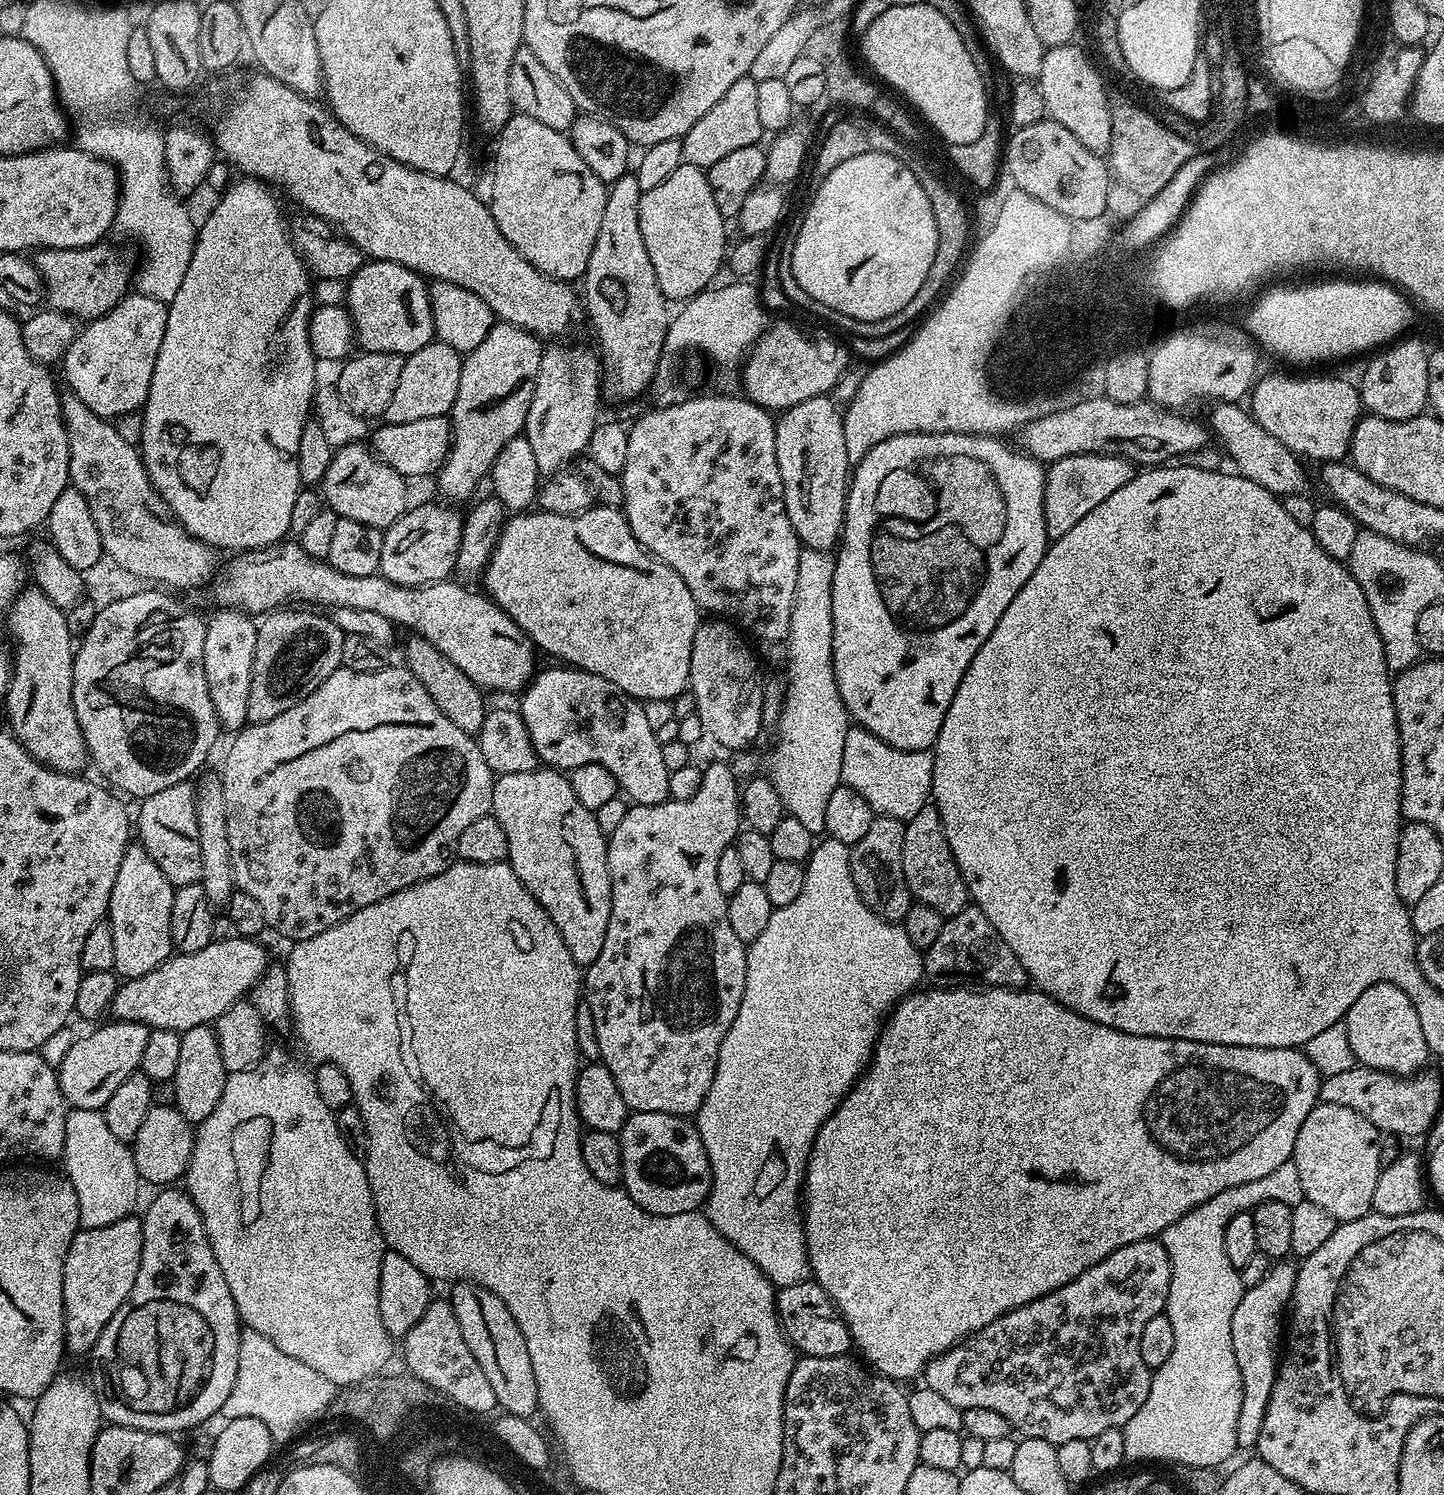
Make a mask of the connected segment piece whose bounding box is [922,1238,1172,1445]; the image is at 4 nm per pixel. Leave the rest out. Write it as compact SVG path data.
M1160 1239L1130 1242L1130 1246L1122 1246L1118 1250L1114 1250L1114 1254L1110 1254L1106 1258L1102 1258L1102 1262L1090 1266L1090 1270L1082 1270L1082 1274L1078 1274L1078 1278L1066 1282L1066 1286L1058 1286L1058 1290L1050 1290L1050 1294L1046 1294L1026 1306L1002 1314L994 1322L990 1322L982 1330L975 1332L973 1336L961 1340L959 1344L954 1345L941 1356L933 1356L923 1370L923 1383L930 1390L942 1394L952 1405L958 1406L962 1410L970 1406L983 1406L986 1410L995 1410L998 1414L1002 1414L1002 1418L1006 1418L1006 1422L1015 1431L1017 1428L1021 1432L1019 1434L1021 1437L1042 1438L1055 1445L1075 1440L1091 1441L1098 1434L1102 1434L1102 1430L1123 1428L1130 1422L1130 1418L1134 1418L1134 1414L1138 1414L1138 1410L1142 1410L1142 1402L1146 1402L1146 1394L1150 1394L1153 1369L1148 1368L1146 1362L1142 1362L1142 1329L1146 1327L1146 1322L1150 1322L1150 1318L1161 1315L1167 1309L1171 1277L1170 1258L1166 1254L1166 1246Z

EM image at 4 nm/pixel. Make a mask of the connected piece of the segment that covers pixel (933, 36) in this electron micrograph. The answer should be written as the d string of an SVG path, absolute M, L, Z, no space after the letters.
M893 3L886 14L878 14L878 18L874 18L874 22L862 33L862 40L864 56L869 66L881 76L879 79L889 89L899 93L917 113L920 111L932 123L933 130L945 140L945 145L974 142L982 137L990 111L988 92L984 89L987 88L986 81L978 66L974 66L974 58L970 58L970 50L966 50L962 34L954 30L946 14L934 10L934 6L898 6Z

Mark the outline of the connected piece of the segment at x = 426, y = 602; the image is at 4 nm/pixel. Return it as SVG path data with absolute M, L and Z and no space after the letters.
M281 542L272 544L269 548L248 550L237 560L232 560L228 568L221 567L215 573L211 581L212 596L217 600L221 609L235 608L249 614L267 614L281 606L288 606L291 600L299 596L305 596L308 600L321 600L324 604L330 604L333 609L340 607L353 607L354 610L370 610L382 614L393 625L401 624L409 628L409 633L426 638L430 646L446 654L470 682L474 682L482 690L492 692L516 692L528 687L528 681L536 675L538 665L536 656L538 649L531 638L523 632L508 615L498 607L483 591L471 592L460 584L455 584L455 579L438 580L435 584L422 584L419 586L402 586L390 582L382 575L355 576L354 574L342 574L334 570L332 565L316 560L306 550L300 548L299 543Z

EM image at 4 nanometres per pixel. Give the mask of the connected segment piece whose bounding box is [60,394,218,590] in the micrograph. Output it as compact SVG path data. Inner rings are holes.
M68 394L63 397L60 401L60 405L62 406L62 414L64 415L64 425L66 426L66 434L68 435L68 441L70 442L70 470L68 471L68 479L70 481L71 487L77 488L77 490L82 494L82 498L86 498L86 502L90 506L90 514L94 514L94 522L98 526L98 534L102 538L102 546L104 547L104 556L107 559L112 559L114 563L117 564L118 567L121 568L124 572L129 572L132 576L137 576L140 580L148 580L144 582L153 582L155 585L158 586L169 586L171 589L180 590L176 588L200 588L209 583L213 579L214 573L217 571L218 563L216 564L216 556L218 556L217 549L211 548L209 544L203 544L201 540L196 540L194 537L189 536L187 532L184 531L184 527L179 524L169 513L168 505L164 503L162 497L158 494L158 490L153 484L150 482L150 478L148 477L148 471L146 470L146 466L144 465L144 460L140 456L140 450L137 445L131 444L130 442L126 442L126 438L122 438L122 434L118 434L118 430L116 429L115 423L109 422L105 417L99 416L98 414L94 414L94 410L90 410L90 406L86 406L78 399L76 396Z

